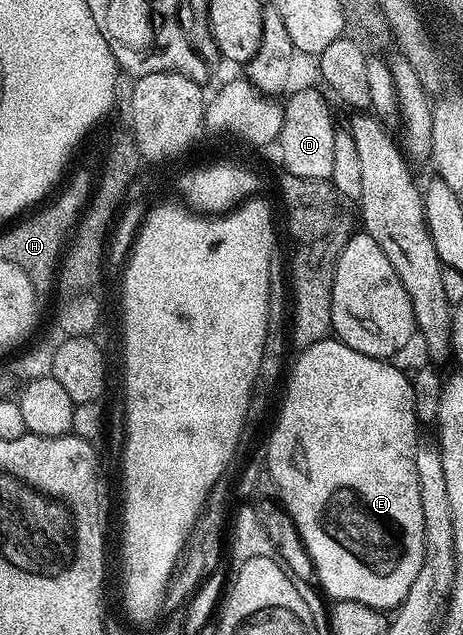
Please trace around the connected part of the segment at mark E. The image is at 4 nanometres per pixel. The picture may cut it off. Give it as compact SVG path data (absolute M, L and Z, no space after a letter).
M331 336L306 347L300 354L303 355L296 360L295 367L291 370L279 419L276 420L275 427L271 430L271 439L267 442L265 466L276 480L278 501L283 501L283 506L287 509L312 564L315 565L315 574L320 582L318 585L325 591L326 597L340 602L360 602L380 612L394 611L405 600L413 580L417 580L417 572L421 572L425 556L425 516L421 516L421 492L419 477L415 471L415 451L420 441L418 438L421 426L415 418L412 379L390 361L365 356Z

